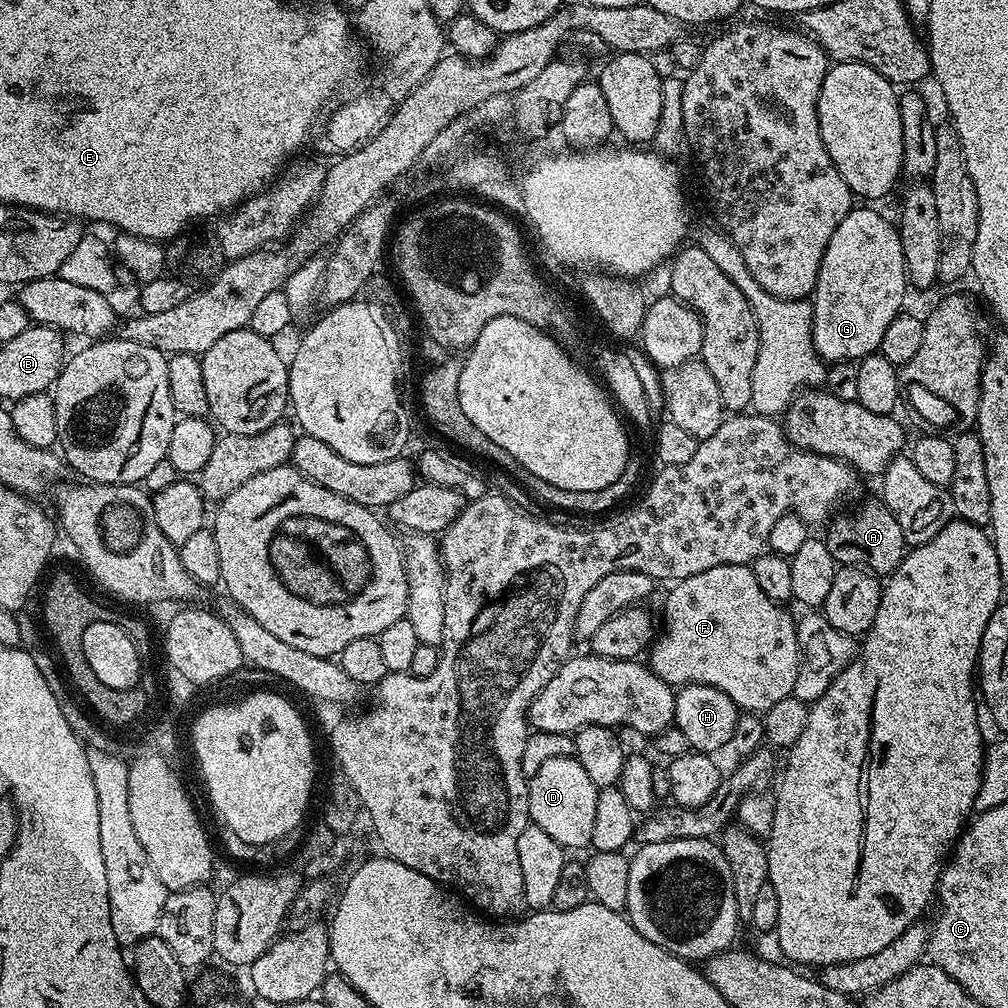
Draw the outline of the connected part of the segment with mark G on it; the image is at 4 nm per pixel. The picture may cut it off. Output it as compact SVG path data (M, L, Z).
M853 207L846 218L842 218L838 230L834 230L834 238L830 238L830 246L826 246L822 266L818 270L818 282L810 297L813 308L813 342L825 362L858 362L863 356L880 351L882 334L886 334L886 326L890 326L890 322L894 322L894 318L905 307L904 291L910 288L897 225L893 221L891 224L882 213L875 212L872 209L875 207L864 207L868 208Z

